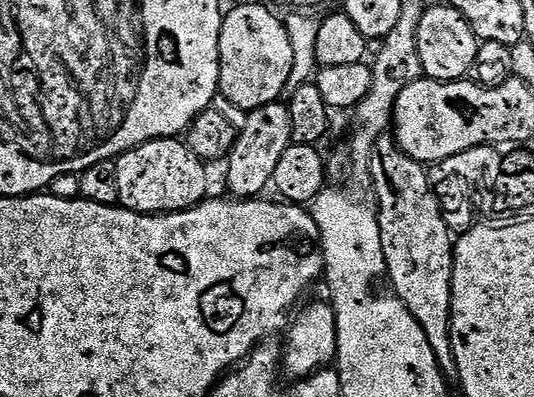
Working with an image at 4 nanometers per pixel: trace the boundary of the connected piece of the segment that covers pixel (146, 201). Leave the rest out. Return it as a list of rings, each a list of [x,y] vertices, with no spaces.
[[[162,137],[160,141],[147,141],[143,145],[123,153],[115,161],[117,167],[117,191],[119,205],[134,213],[179,213],[183,209],[191,209],[208,196],[208,166],[199,160],[182,140],[173,137]]]

